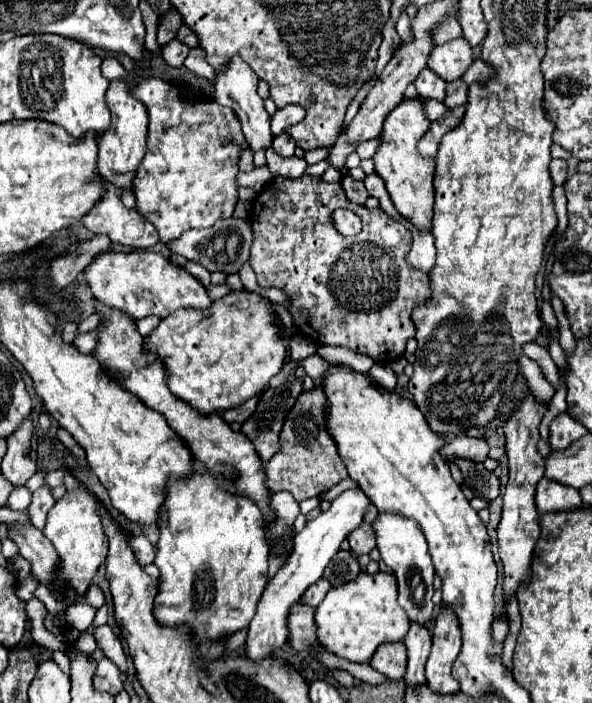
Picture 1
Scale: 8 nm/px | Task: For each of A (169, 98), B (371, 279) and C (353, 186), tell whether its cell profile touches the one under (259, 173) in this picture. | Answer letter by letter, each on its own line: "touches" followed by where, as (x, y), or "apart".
A: touches (235, 179)
B: touches (265, 186)
C: apart

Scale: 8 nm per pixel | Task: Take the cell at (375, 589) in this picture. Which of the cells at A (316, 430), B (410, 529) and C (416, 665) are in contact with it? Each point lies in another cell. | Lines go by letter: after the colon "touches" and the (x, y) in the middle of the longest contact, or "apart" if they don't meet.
A: apart
B: touches (397, 598)
C: touches (407, 632)

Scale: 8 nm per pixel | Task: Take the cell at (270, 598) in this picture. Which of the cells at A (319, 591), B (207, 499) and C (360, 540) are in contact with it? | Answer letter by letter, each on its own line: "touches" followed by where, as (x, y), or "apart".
A: touches (309, 586)
B: touches (258, 602)
C: touches (353, 529)

